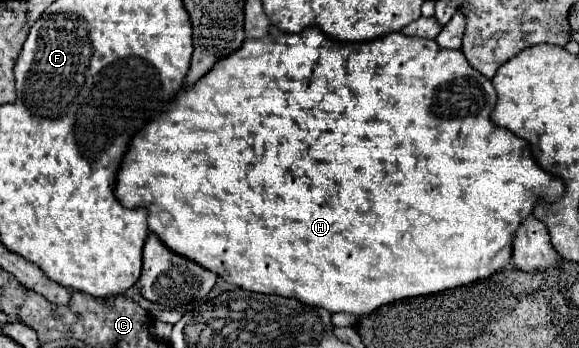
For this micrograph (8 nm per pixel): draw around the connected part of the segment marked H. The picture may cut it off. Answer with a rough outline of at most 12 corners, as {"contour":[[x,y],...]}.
{"contour":[[245,39],[133,135],[165,247],[329,313],[561,179],[461,51]]}

